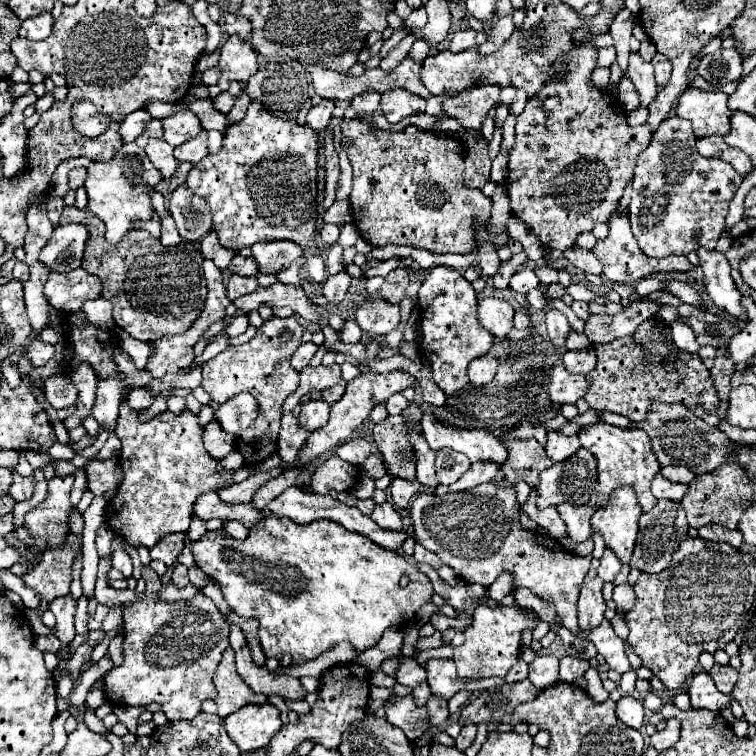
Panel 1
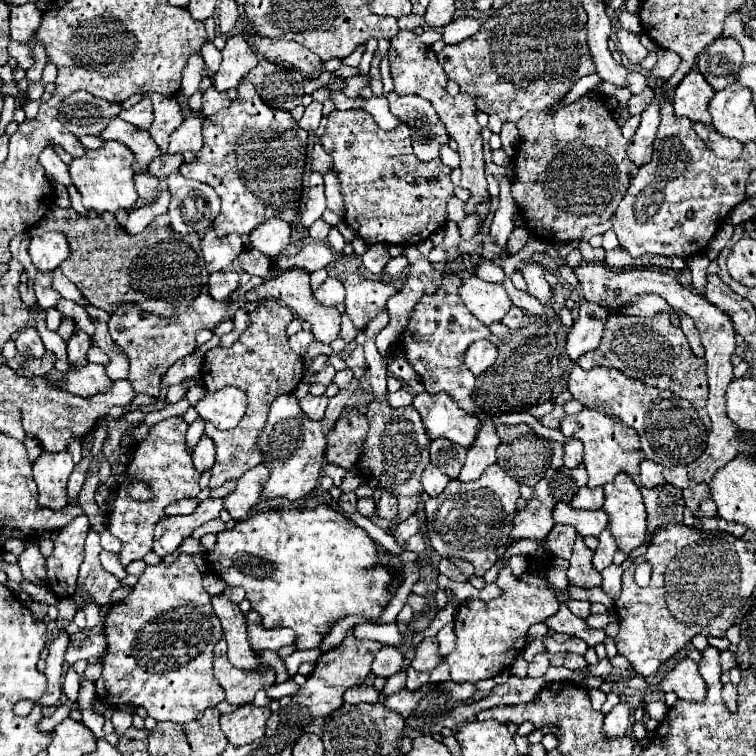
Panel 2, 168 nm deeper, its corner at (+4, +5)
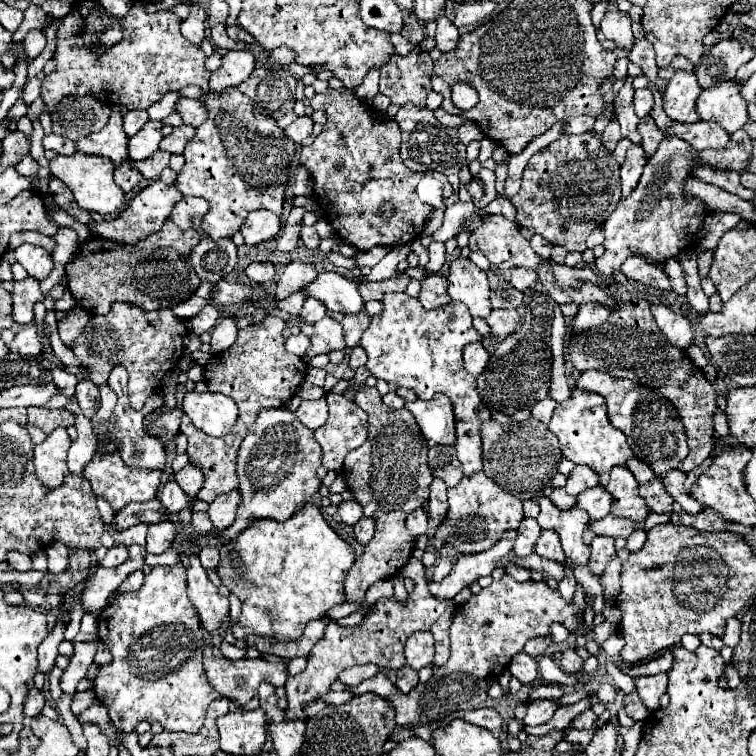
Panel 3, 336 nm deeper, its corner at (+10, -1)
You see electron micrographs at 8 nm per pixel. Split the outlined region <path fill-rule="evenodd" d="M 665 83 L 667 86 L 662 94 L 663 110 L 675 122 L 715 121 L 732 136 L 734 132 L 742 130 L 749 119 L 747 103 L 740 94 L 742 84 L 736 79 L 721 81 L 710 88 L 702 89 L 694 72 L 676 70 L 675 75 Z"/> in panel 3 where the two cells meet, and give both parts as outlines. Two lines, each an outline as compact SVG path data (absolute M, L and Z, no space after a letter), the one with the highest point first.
M676 70L675 75L666 83L663 97L663 110L671 120L693 123L700 120L696 110L696 100L701 94L694 72Z
M733 79L701 89L701 94L696 100L700 120L715 121L731 136L734 132L742 130L749 115L747 103L740 94L741 85Z

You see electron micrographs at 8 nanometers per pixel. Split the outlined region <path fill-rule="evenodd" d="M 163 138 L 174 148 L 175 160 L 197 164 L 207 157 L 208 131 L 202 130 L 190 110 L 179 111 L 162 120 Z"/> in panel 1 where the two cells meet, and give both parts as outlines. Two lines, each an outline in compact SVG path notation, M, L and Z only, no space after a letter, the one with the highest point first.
M190 110L179 111L170 117L164 118L162 126L162 139L173 148L177 148L185 141L196 137L202 130L198 117Z
M201 130L201 133L196 137L192 137L189 141L174 148L175 160L178 162L188 162L197 164L201 159L207 157L209 151L207 150L208 131Z

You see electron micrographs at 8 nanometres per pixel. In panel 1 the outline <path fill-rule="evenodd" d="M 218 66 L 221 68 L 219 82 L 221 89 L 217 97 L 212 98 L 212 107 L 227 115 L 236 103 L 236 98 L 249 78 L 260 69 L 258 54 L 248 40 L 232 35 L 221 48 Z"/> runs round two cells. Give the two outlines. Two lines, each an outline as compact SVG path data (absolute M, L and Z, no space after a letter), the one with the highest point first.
M232 35L221 48L218 66L221 68L219 86L222 92L229 89L231 82L246 85L249 78L260 69L258 54L248 40Z
M231 82L227 91L221 92L217 97L212 98L212 107L215 107L217 112L227 115L234 106L233 104L236 103L238 93L244 90L244 86L242 83Z

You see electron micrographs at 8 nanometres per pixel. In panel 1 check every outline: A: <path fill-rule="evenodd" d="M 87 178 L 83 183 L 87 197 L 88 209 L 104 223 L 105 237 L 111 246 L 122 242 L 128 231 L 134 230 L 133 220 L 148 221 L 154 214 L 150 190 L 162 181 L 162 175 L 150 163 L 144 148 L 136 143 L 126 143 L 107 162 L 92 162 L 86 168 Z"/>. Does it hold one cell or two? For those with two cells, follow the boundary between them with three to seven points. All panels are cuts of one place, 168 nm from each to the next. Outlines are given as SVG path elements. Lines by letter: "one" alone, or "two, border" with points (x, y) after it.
A: one

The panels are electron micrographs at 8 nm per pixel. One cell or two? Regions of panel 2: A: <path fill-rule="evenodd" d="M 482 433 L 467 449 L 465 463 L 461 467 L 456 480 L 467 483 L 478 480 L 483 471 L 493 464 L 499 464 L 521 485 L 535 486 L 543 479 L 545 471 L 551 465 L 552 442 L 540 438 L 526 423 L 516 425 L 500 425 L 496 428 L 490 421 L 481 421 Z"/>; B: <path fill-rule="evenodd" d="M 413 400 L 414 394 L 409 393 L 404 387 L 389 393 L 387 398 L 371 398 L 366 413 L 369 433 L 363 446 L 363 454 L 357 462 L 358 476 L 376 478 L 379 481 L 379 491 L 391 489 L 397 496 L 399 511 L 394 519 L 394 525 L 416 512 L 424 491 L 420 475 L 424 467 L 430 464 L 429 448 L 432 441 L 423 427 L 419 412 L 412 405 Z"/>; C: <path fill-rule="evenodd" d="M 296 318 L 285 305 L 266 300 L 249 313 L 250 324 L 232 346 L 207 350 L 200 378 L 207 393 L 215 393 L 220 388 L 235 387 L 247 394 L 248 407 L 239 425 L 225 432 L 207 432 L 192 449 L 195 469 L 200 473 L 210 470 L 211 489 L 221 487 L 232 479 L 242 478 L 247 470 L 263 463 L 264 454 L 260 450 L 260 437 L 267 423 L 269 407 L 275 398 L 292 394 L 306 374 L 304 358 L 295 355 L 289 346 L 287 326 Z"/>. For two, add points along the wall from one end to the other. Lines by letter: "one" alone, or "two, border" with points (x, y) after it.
A: two, border (496, 428), (496, 434), (500, 439), (495, 451), (496, 462)
B: two, border (386, 398), (393, 407), (411, 405)
C: two, border (208, 435), (215, 448), (215, 458), (210, 469)

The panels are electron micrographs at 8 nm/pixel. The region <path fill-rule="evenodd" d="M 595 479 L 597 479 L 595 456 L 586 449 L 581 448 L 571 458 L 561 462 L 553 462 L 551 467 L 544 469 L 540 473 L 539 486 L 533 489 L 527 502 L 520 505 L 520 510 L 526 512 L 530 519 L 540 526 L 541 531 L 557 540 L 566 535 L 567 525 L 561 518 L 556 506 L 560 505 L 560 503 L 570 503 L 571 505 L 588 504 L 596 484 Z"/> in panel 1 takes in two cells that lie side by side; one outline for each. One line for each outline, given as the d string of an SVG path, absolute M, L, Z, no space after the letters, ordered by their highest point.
M581 448L571 458L553 462L540 473L536 490L537 509L546 509L560 503L586 505L594 490L597 479L595 456Z
M536 490L530 493L530 496L525 504L520 505L520 510L526 512L530 519L540 526L541 531L545 532L553 539L559 539L566 535L567 525L560 516L556 506L549 506L546 509L537 509Z

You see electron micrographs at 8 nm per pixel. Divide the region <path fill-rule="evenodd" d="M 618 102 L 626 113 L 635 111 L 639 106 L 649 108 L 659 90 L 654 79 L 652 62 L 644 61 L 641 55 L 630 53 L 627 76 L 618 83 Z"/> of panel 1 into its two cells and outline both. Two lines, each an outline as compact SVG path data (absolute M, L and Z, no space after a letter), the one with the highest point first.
M631 52L628 59L627 76L640 95L640 107L649 108L659 90L654 79L652 62L644 61L638 52Z
M624 76L618 83L618 102L620 102L626 113L635 111L640 106L640 95L634 87L629 76Z

